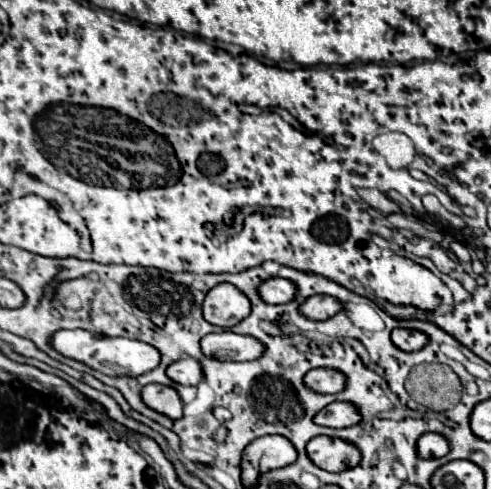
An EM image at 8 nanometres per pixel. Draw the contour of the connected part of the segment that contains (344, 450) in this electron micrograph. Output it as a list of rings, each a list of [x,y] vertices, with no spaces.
[[[315,437],[309,441],[307,451],[315,465],[333,473],[341,473],[361,463],[359,447],[339,437]]]

